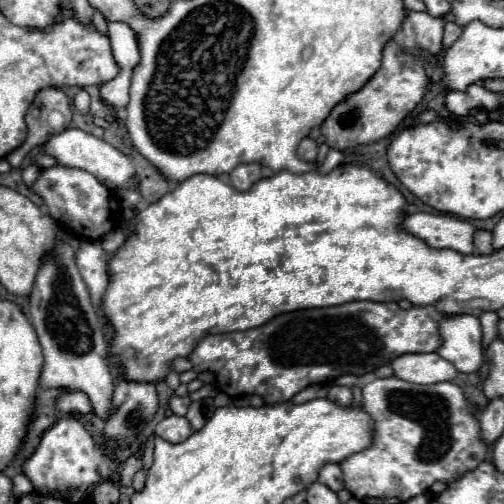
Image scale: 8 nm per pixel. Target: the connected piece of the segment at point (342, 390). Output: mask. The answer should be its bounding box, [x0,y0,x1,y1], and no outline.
[328,386,352,406]

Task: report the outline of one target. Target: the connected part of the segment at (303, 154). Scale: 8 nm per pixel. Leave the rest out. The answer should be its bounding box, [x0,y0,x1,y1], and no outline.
[298,138,318,162]

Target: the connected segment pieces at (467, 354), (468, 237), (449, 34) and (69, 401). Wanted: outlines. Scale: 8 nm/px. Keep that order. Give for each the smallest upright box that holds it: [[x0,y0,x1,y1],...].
[[438,314,484,374],[402,212,478,254],[442,22,462,48],[58,390,92,414]]

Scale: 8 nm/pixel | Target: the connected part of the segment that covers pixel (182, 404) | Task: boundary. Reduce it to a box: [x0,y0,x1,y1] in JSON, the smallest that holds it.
[168,394,190,416]

